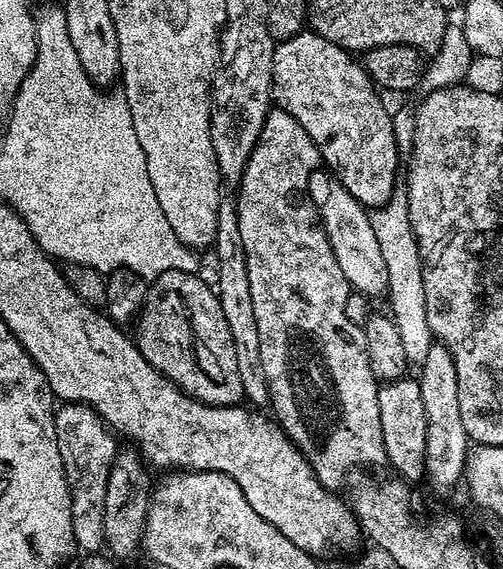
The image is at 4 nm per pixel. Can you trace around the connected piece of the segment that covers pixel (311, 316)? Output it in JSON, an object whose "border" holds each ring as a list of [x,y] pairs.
{"border":[[[270,107],[255,150],[251,150],[251,158],[241,175],[235,203],[272,415],[281,431],[307,458],[322,486],[341,490],[345,475],[352,468],[373,468],[376,464],[384,465],[386,459],[379,422],[379,381],[367,358],[365,330],[346,317],[344,307],[351,289],[347,278],[343,278],[343,270],[339,270],[339,262],[335,262],[317,207],[309,199],[309,179],[321,163],[319,150],[307,130],[282,108]]]}

